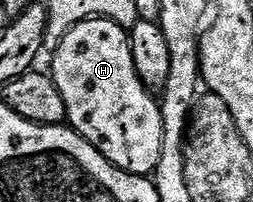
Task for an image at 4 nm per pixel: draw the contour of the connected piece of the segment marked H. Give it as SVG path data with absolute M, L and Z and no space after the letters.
M85 19L81 23L69 28L69 32L59 40L56 44L57 52L53 55L53 71L51 70L51 78L53 83L59 89L59 93L65 102L65 113L67 116L68 126L86 139L86 141L97 148L109 162L123 171L128 171L130 175L148 176L150 173L156 172L157 162L161 160L161 146L163 145L163 137L165 136L165 118L161 116L161 103L153 100L150 88L141 82L139 73L135 69L135 61L133 60L133 50L129 48L129 31L116 23L113 19Z

